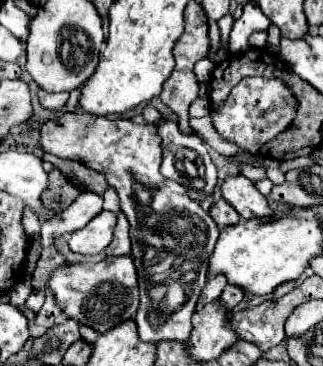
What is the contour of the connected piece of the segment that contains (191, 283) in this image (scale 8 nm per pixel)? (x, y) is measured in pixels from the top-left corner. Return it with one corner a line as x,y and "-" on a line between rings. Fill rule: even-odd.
74,111
42,125
42,149
62,159
78,159
106,175
108,185
116,189
120,207
130,221
132,257
140,283
140,307
134,317
138,333
144,341
154,343
166,339
186,341
192,333
192,315
208,279
208,257
220,231
210,213
188,197
186,187
162,177
158,127
-
192,225
206,231
206,239
200,237
200,251
174,251
174,245
190,237
-
170,285
176,285
178,297
168,297

